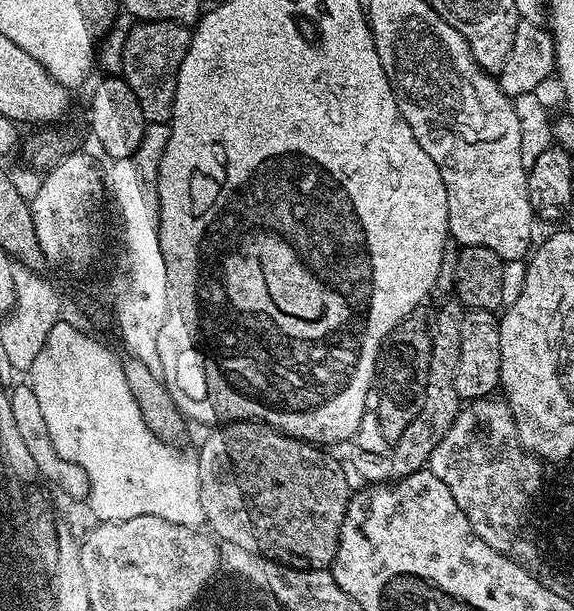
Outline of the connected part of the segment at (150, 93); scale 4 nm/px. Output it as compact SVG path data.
M146 20L133 25L127 29L124 37L122 79L128 83L130 90L134 90L134 98L138 98L138 106L142 106L142 114L148 124L168 124L172 119L178 70L182 66L182 58L186 56L188 43L192 41L191 31L185 25L175 24L172 20Z

